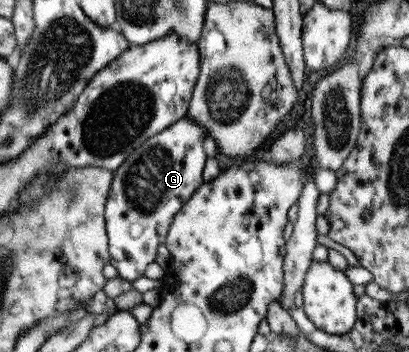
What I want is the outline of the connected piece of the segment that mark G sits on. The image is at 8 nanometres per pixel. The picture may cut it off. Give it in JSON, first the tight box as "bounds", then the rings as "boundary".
{"bounds":[104,117,207,281],"boundary":[[[183,117],[163,131],[147,138],[139,147],[126,154],[123,163],[113,171],[113,178],[104,203],[104,224],[108,237],[108,263],[115,267],[120,278],[133,281],[143,276],[145,267],[155,259],[157,247],[164,243],[173,216],[204,182],[202,171],[207,155],[201,145],[205,138],[206,131],[200,125]]]}

